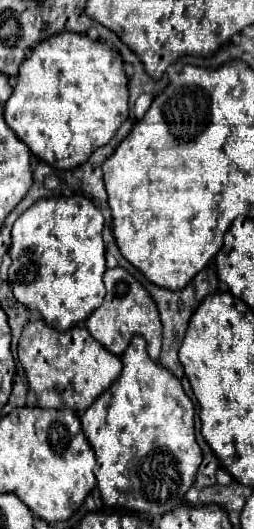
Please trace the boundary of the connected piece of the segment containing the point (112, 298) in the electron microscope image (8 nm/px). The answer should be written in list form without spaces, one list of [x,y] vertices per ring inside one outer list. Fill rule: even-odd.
[[[121,266],[107,270],[105,276],[105,300],[103,304],[87,318],[87,330],[91,332],[91,336],[105,346],[111,354],[121,356],[127,346],[131,344],[133,336],[143,336],[147,342],[147,352],[151,356],[151,360],[159,362],[159,350],[161,350],[161,320],[159,320],[159,312],[157,306],[153,302],[153,298],[147,294],[147,290]]]

